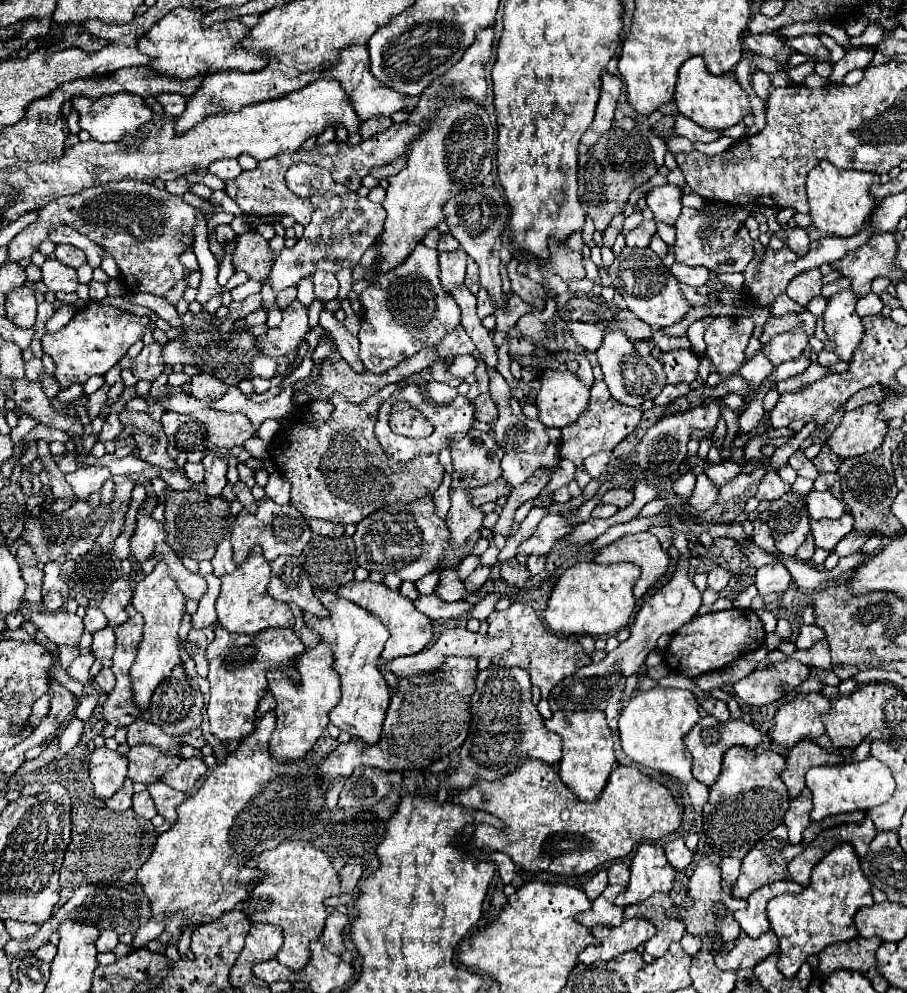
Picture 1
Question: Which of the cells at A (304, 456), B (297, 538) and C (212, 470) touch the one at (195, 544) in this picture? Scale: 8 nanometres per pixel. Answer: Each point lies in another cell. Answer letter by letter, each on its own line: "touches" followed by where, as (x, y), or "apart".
A: apart
B: touches (232, 528)
C: touches (210, 495)

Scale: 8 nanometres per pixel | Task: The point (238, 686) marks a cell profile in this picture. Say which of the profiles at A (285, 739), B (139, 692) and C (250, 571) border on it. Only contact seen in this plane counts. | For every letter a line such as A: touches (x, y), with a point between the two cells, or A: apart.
A: touches (269, 672)
B: apart
C: touches (254, 633)

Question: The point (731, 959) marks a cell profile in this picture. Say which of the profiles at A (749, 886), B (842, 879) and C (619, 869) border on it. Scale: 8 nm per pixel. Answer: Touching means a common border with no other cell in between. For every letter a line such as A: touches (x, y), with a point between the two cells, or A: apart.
A: apart
B: touches (777, 939)
C: apart

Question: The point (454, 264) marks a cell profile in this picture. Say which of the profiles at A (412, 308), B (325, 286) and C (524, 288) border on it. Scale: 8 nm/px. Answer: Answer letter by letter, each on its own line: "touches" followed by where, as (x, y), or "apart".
A: touches (439, 276)
B: apart
C: apart

